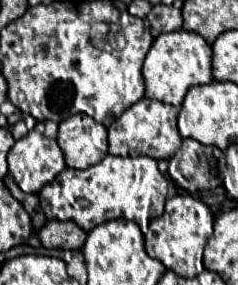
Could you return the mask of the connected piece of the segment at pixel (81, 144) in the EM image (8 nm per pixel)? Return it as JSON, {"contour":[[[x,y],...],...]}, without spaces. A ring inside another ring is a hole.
{"contour":[[[75,114],[59,124],[57,144],[69,168],[89,168],[107,156],[107,128],[87,114]]]}

